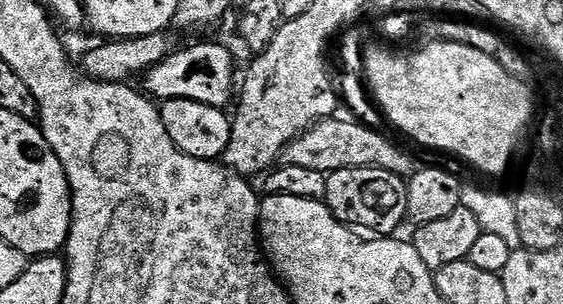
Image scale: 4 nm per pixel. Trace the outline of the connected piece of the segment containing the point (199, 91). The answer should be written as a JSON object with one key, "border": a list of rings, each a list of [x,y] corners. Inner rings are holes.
{"border":[[[211,41],[191,45],[188,49],[179,47],[163,62],[159,62],[147,70],[142,81],[144,85],[142,88],[159,103],[173,99],[189,99],[193,103],[205,103],[209,107],[226,110],[227,104],[230,101],[232,104],[237,93],[235,61],[225,46],[214,45]]]}

